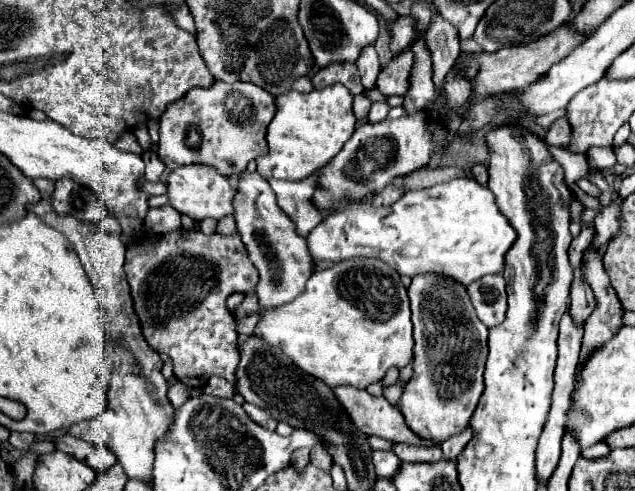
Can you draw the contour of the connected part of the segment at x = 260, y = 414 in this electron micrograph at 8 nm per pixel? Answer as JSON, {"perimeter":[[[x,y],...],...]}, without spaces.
{"perimeter":[[[245,402],[245,404],[243,404],[243,408],[245,408],[245,412],[249,414],[249,418],[253,418],[257,424],[261,424],[263,428],[275,430],[277,422],[275,422],[275,420],[273,420],[265,410],[261,410],[261,408],[257,408],[255,404],[249,404],[249,402]]]}

